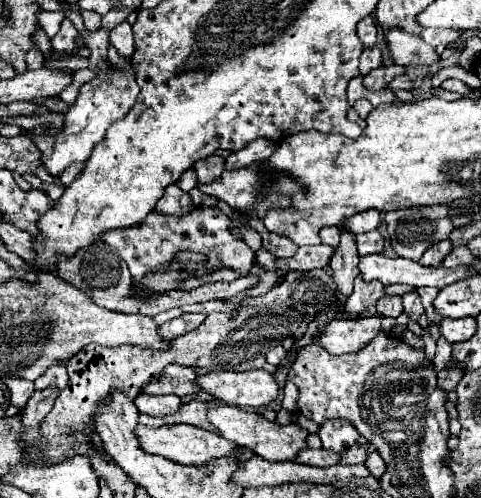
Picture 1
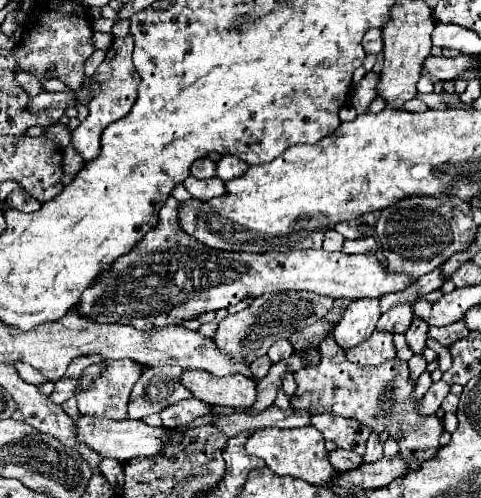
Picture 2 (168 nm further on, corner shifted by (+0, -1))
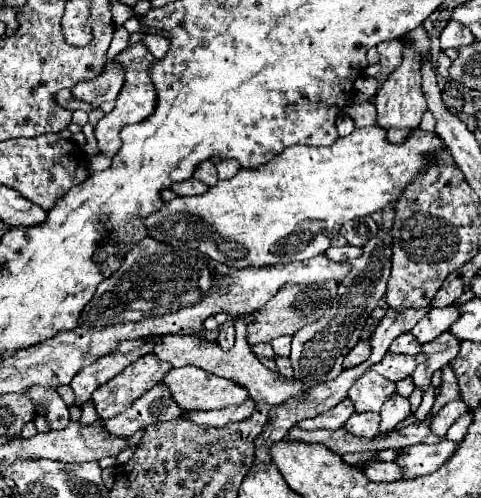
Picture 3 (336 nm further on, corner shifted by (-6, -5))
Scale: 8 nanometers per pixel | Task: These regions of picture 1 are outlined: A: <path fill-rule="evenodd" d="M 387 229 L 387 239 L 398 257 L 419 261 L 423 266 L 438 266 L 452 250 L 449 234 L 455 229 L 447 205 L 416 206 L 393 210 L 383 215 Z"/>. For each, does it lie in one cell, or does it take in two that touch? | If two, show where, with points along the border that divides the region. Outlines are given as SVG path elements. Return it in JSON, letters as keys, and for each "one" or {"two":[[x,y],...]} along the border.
{"A":{"two":[[448,239],[444,238],[431,244],[421,254],[420,261]]}}

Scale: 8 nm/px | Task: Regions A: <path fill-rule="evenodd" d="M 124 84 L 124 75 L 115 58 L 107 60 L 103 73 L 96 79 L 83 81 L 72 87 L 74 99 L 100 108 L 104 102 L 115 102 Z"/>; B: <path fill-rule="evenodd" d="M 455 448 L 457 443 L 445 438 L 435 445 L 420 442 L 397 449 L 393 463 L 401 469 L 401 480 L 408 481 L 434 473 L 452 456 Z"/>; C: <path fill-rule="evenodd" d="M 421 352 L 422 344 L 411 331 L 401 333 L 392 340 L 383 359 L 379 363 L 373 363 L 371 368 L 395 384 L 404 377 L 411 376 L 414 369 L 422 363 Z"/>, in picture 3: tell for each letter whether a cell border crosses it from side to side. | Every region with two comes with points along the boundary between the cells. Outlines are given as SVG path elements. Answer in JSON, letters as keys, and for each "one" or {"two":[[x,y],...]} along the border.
{"A":"one","B":"one","C":{"two":[[389,350],[397,353],[420,354]]}}

